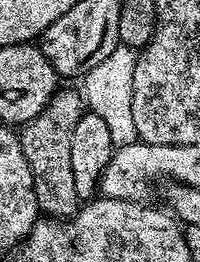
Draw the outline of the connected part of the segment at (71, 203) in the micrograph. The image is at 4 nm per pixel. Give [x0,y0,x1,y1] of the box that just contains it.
[19,88,86,219]

